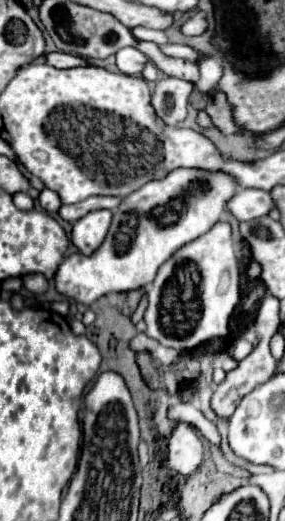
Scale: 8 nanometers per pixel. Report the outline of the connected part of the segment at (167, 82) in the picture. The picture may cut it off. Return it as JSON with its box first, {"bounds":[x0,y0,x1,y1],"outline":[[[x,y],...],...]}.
{"bounds":[151,76,193,124],"outline":[[[167,76],[157,82],[151,104],[163,122],[177,124],[187,116],[191,92],[193,92],[193,82]]]}

